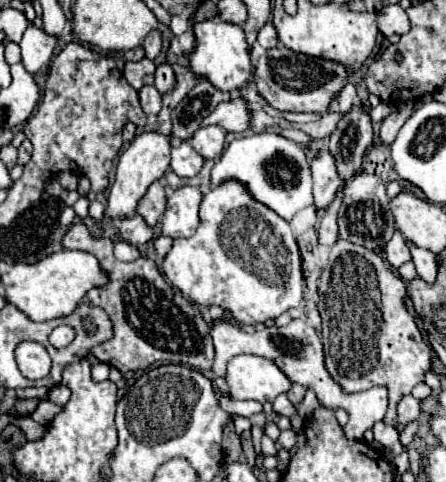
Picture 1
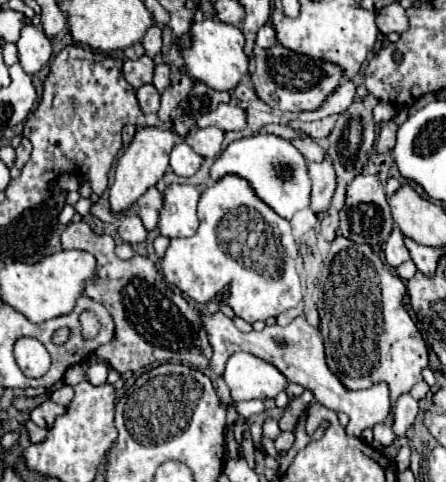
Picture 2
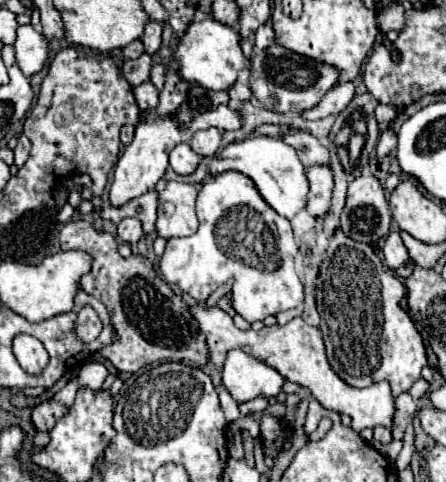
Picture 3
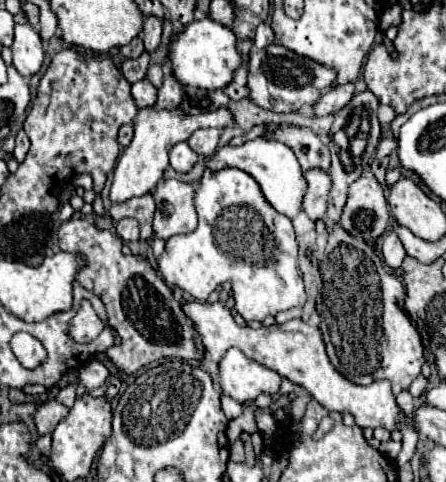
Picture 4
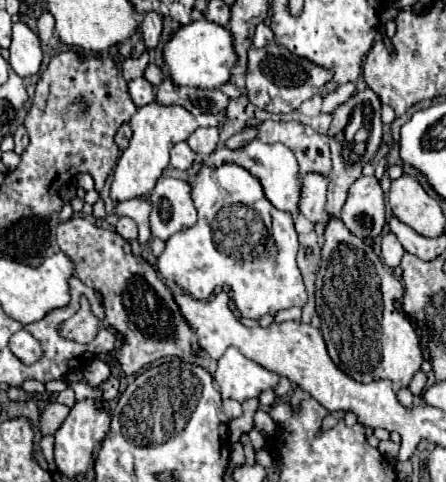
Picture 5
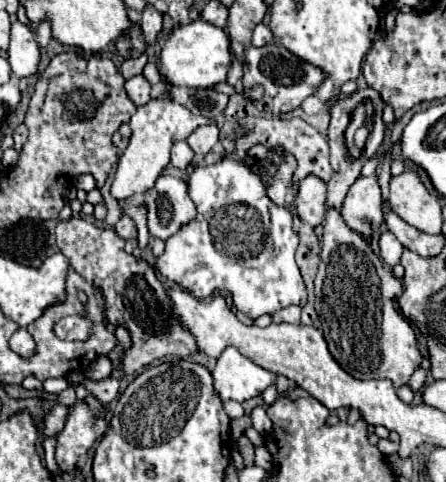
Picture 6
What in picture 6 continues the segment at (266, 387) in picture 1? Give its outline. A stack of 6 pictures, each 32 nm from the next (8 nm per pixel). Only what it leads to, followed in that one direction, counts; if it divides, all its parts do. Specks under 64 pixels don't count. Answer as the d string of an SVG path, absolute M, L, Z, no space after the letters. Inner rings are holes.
M228 346L222 352L212 376L218 396L236 402L260 396L268 386L276 384L276 374L248 360L234 346Z

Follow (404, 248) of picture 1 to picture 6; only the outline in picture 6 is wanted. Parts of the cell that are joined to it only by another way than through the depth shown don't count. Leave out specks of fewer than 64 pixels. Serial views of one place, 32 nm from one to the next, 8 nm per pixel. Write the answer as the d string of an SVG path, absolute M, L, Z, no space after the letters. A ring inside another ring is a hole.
M384 232L380 236L380 256L388 266L396 266L400 262L404 246L396 240L396 236L392 236L392 232Z

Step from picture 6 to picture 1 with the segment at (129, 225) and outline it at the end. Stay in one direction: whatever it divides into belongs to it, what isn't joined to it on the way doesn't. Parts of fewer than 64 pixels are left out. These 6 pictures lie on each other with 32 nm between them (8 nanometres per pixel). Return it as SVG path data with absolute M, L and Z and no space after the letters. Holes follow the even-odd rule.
M134 214L132 218L120 220L120 236L134 246L142 246L154 238L154 228L140 214Z

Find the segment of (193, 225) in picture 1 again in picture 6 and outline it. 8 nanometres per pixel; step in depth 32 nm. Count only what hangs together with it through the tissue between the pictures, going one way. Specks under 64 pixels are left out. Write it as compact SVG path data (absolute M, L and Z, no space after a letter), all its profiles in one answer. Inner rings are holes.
M160 176L156 186L144 194L144 204L148 204L148 228L154 238L168 240L184 224L190 224L196 218L196 206L188 196L188 184L174 176Z

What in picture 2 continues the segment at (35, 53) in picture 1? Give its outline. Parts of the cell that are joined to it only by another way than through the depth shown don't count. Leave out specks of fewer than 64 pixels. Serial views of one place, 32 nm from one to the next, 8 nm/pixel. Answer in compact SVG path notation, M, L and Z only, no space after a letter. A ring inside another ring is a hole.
M32 24L22 30L16 46L20 52L20 64L28 74L36 74L52 56L52 38L44 36L44 32Z

